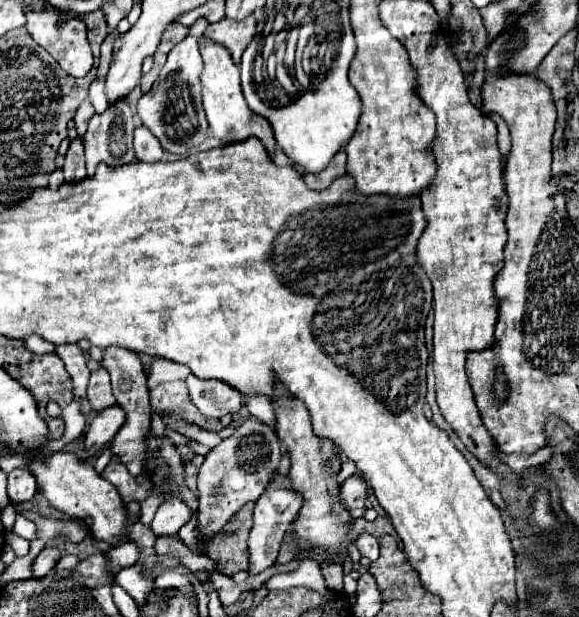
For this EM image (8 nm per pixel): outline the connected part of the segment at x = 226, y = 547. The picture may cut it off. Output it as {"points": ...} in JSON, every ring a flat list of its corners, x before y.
{"points":[[247,504,209,542,207,556,219,564,219,570,223,574,233,576,249,568,247,536,251,532,251,524,253,524,253,504]]}

